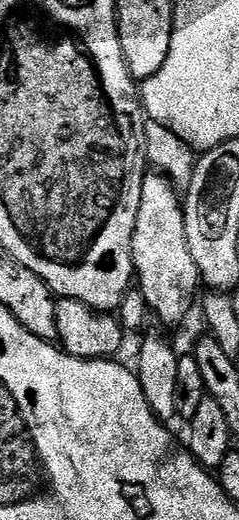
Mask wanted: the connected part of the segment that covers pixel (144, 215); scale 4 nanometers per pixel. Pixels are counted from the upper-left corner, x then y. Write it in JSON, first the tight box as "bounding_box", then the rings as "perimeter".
{"bounding_box":[132,171,202,327],"perimeter":[[[155,171],[149,172],[142,183],[142,203],[138,203],[138,219],[132,236],[132,263],[151,316],[169,327],[177,326],[197,304],[196,292],[202,289],[202,282],[198,263],[194,263],[186,239],[181,194],[167,177]]]}

